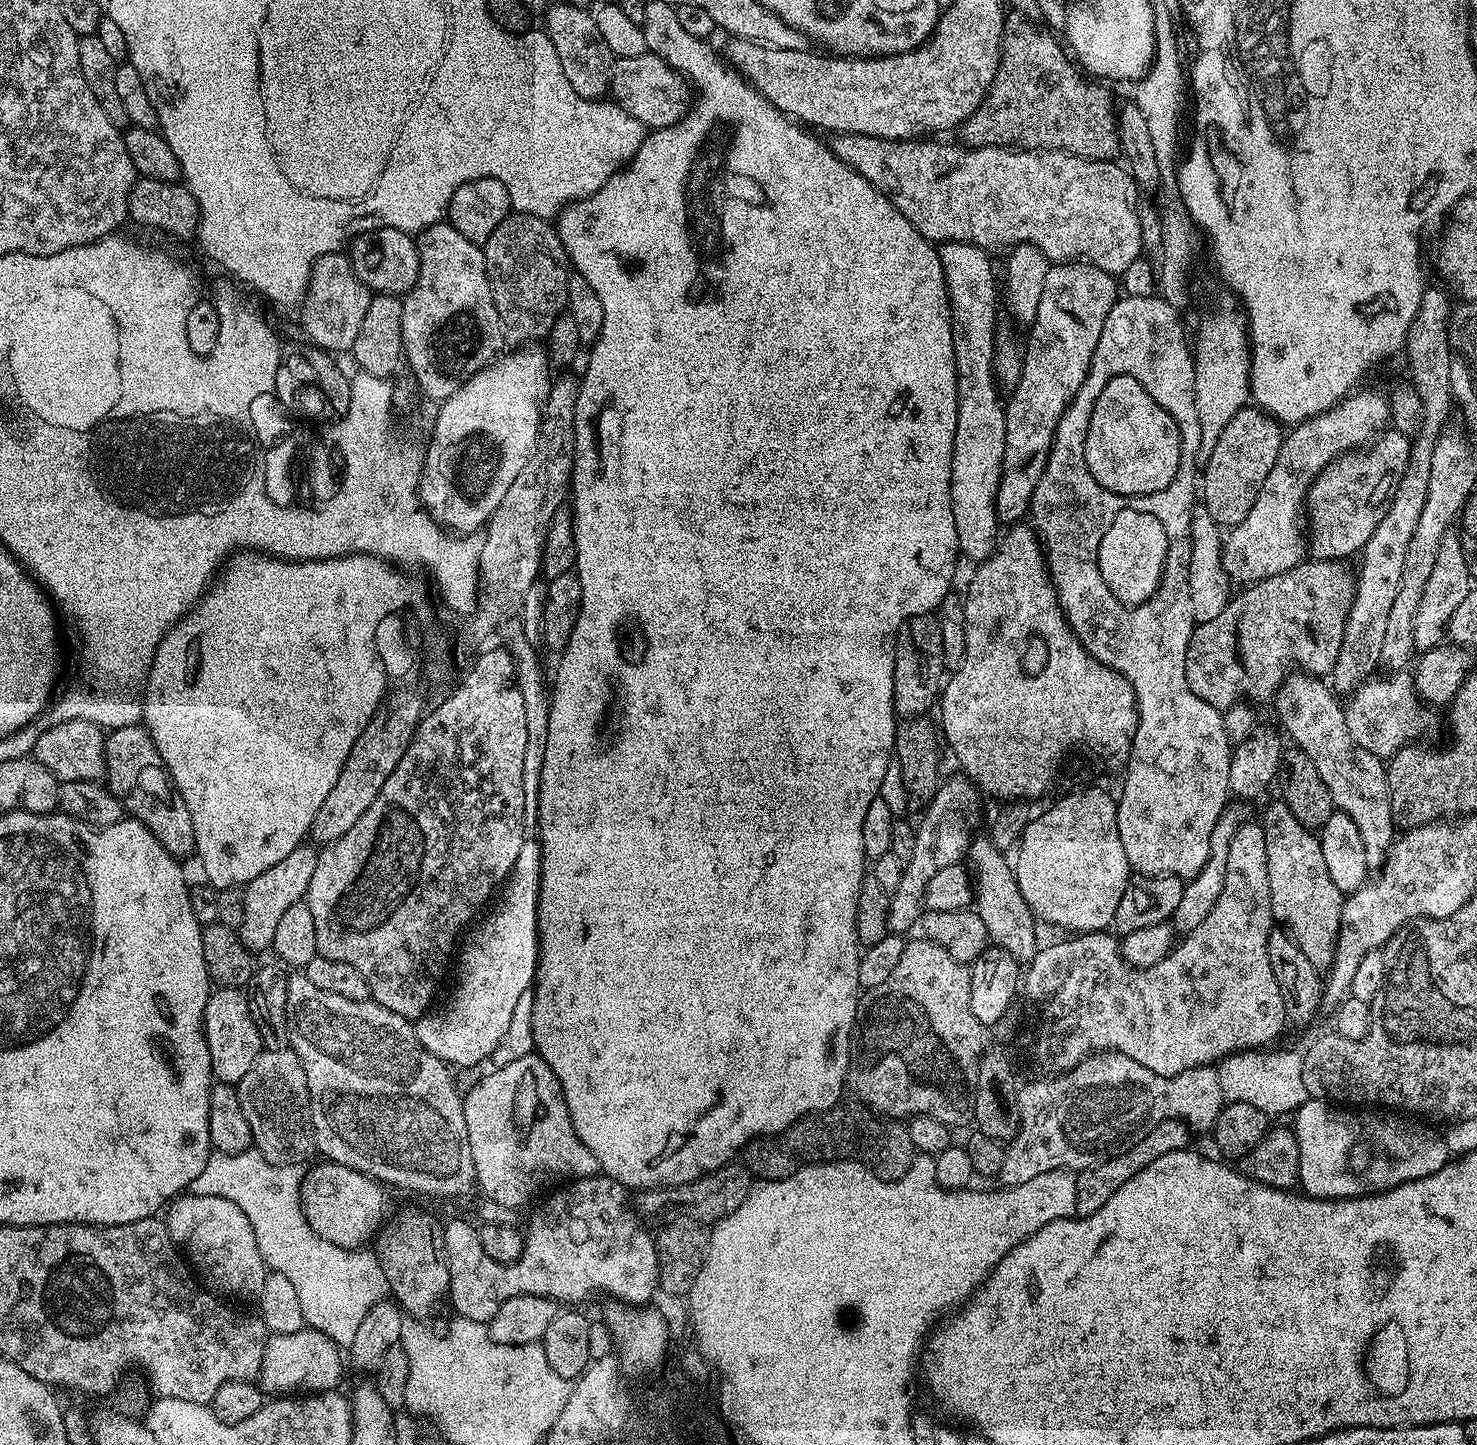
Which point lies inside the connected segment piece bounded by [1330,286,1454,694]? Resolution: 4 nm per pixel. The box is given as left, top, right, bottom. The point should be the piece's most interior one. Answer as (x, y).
(1428, 348)

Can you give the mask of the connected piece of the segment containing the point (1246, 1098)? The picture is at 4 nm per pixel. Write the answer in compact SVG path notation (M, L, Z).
M1245 1050L1233 1052L1215 1065L1214 1074L1222 1094L1229 1104L1246 1102L1249 1106L1258 1106L1270 1118L1276 1118L1283 1112L1295 1113L1297 1108L1309 1100L1306 1082L1302 1082L1303 1055L1296 1052L1268 1052L1272 1050Z

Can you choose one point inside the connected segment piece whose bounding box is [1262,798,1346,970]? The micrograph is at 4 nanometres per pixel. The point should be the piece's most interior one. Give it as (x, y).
(1303, 896)

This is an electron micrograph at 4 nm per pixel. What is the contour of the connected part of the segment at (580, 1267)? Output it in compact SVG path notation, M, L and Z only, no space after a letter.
M601 1174L556 1190L537 1206L532 1229L524 1232L522 1254L512 1264L494 1262L482 1250L475 1223L452 1220L444 1224L444 1249L450 1266L448 1300L457 1317L487 1324L502 1302L522 1294L545 1296L564 1306L580 1306L595 1292L605 1292L613 1301L629 1306L647 1305L648 1299L657 1295L656 1237L648 1233L647 1223L630 1203L629 1189Z

